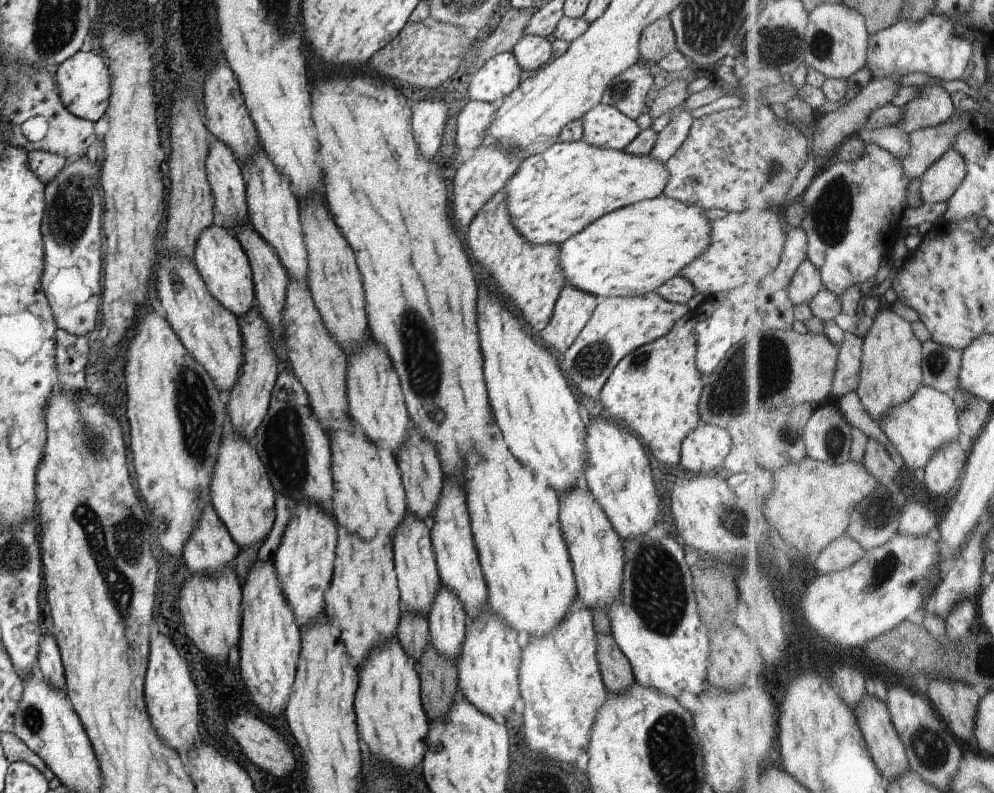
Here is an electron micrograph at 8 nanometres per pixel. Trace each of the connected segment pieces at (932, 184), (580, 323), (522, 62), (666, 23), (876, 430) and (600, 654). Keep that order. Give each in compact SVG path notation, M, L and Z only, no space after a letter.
M950 149L936 165L922 176L921 194L924 202L948 201L970 174L970 163L960 150Z
M566 282L555 302L548 326L539 332L542 340L564 355L600 301L595 294L585 293Z
M523 36L513 48L520 68L534 74L553 59L552 45L546 37Z
M669 17L652 21L643 31L639 40L641 59L648 65L656 64L668 53L676 50L675 32Z
M858 391L848 393L846 396L834 399L834 402L848 420L856 427L863 428L870 436L882 439L892 450L897 448L890 442L879 420L872 414Z
M597 633L597 662L608 692L623 693L634 684L630 661L619 649L613 633Z

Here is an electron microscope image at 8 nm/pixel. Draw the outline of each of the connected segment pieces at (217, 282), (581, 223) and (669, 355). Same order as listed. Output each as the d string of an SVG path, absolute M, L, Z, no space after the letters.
M214 224L202 230L195 244L193 258L210 294L221 302L224 308L239 317L254 306L256 300L251 264L234 232Z
M558 140L545 151L524 159L516 174L506 182L504 190L507 194L507 209L511 221L527 241L534 245L556 242L560 244L605 214L660 196L670 177L670 171L665 167L665 163L652 159L650 155L640 156L618 149L605 149L588 144L584 140Z
M690 311L664 336L622 358L599 394L604 415L636 432L661 464L678 467L682 441L701 421L699 400L705 378L696 366L696 353L695 320Z

